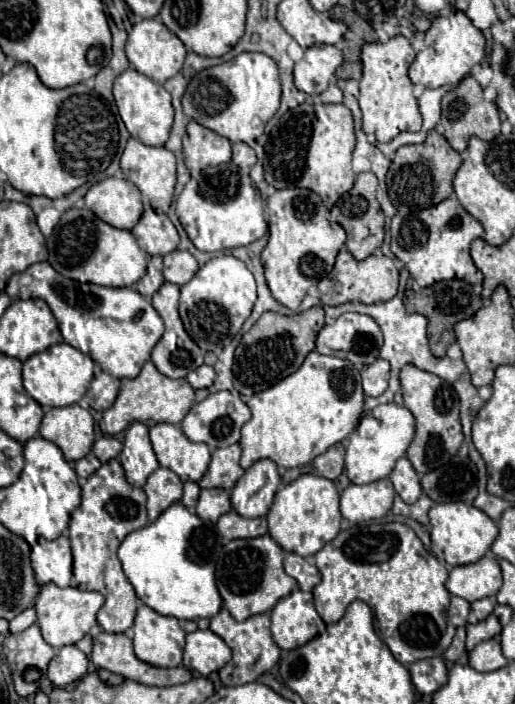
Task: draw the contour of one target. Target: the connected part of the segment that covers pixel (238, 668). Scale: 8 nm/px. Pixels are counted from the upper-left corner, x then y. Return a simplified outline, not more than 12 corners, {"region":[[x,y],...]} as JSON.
{"region":[[227,608],[211,630],[233,650],[225,686],[257,682],[281,658],[269,616],[237,622]]}

